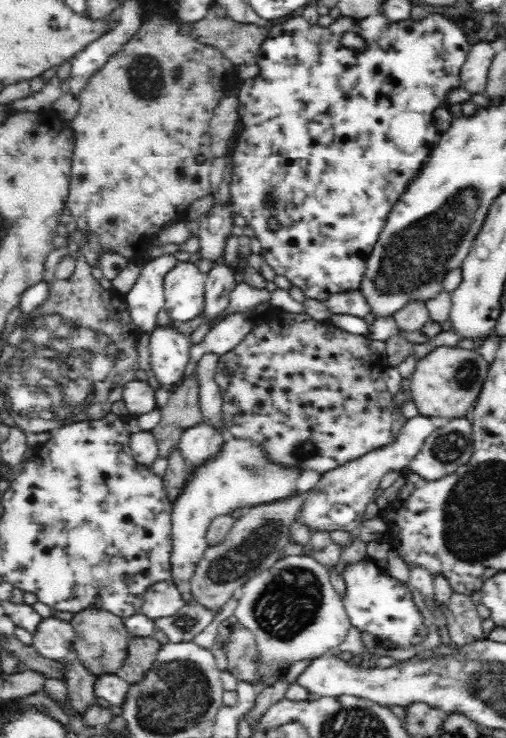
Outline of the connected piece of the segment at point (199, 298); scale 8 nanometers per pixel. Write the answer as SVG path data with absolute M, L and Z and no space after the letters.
M178 261L168 269L163 278L163 309L174 322L186 322L203 314L206 279L207 276L190 261Z

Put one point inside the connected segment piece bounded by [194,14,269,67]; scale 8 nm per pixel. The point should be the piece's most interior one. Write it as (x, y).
(240, 42)

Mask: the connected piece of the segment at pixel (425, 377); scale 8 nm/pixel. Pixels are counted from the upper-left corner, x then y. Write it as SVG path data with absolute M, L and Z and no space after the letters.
M438 346L417 360L417 365L410 378L411 398L422 416L436 417L446 421L466 416L466 410L472 406L481 391L488 375L490 364L479 349L466 350L460 346Z

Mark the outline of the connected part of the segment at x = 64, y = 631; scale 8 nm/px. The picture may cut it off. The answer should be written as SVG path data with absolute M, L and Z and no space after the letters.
M50 616L42 618L33 630L32 647L41 655L59 662L73 652L76 631L71 624Z

